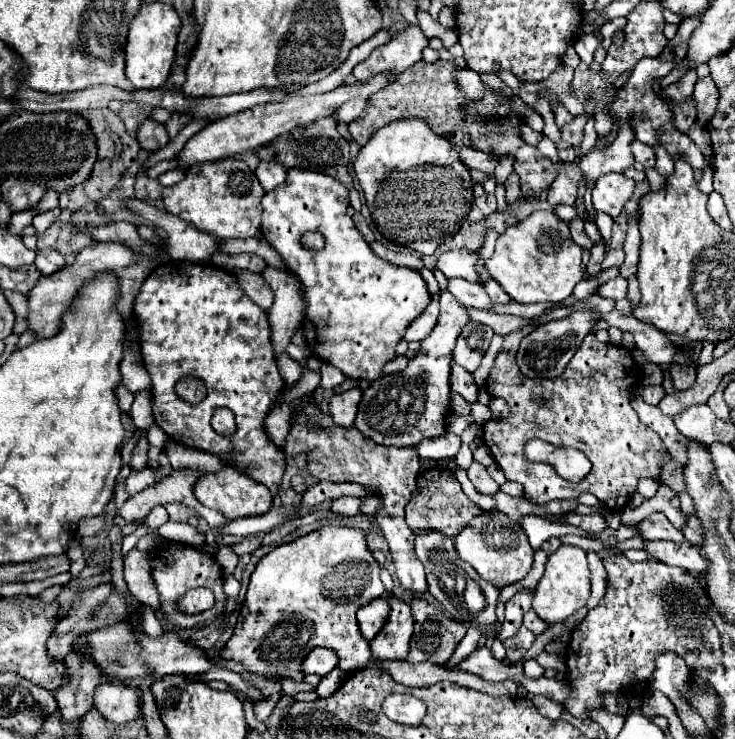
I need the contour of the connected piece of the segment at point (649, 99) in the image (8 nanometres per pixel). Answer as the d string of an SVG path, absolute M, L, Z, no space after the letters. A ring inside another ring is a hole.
M644 58L636 64L632 76L628 78L626 86L618 90L616 98L608 104L608 114L610 118L618 124L618 126L624 126L624 124L632 124L632 130L634 130L634 136L636 140L640 142L646 142L650 146L654 146L658 140L666 146L668 154L672 156L672 160L686 160L692 168L700 168L704 170L704 176L700 180L700 190L710 194L714 188L712 188L712 170L708 170L708 164L700 152L700 148L682 132L678 132L676 128L672 128L672 122L670 122L670 110L666 108L666 102L660 100L656 96L656 92L652 90L652 80L654 78L660 78L660 76L666 76L670 70L674 68L674 64L664 64L664 62L658 62L656 58Z

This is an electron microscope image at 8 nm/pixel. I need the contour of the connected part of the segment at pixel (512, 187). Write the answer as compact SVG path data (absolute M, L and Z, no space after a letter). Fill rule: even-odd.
M512 172L512 174L508 176L508 180L504 182L504 188L506 188L506 200L508 200L508 204L514 204L516 200L520 200L522 192L520 192L520 184L518 184L516 172Z

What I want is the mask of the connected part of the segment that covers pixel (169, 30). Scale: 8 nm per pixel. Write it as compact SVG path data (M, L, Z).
M152 2L142 4L134 16L126 44L126 76L134 88L162 88L170 76L170 68L176 58L176 44L180 32L180 16L170 4Z

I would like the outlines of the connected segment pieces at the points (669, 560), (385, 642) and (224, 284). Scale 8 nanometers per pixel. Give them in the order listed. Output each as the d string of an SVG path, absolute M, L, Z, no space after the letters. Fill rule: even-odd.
M656 540L656 542L646 542L644 544L644 550L652 556L652 558L656 558L656 560L660 560L660 562L664 562L664 564L670 564L670 566L680 566L680 568L684 568L684 570L688 570L688 572L692 572L692 574L696 574L696 572L704 572L706 570L706 566L708 566L708 562L700 556L700 552L698 552L698 546L688 546L688 544L672 544L672 542L668 542L668 540Z
M390 596L390 614L384 628L370 642L370 650L378 660L404 660L408 654L408 642L412 636L412 612L410 604Z
M168 260L160 266L156 266L150 276L144 280L136 302L134 302L134 316L138 322L138 342L140 352L144 358L144 368L148 370L152 378L152 410L156 424L176 442L198 448L204 452L214 454L226 454L230 448L240 452L234 454L232 462L236 466L254 466L250 470L250 476L262 484L266 484L272 492L278 490L278 484L284 474L284 452L270 444L264 434L264 418L272 410L274 402L280 398L284 390L284 380L280 378L274 350L270 342L270 324L268 314L258 304L254 304L244 292L240 292L236 278L220 270L212 264L194 264L194 262L180 262L180 260ZM192 374L206 382L208 396L204 402L196 406L186 406L176 394L174 384L180 376ZM216 408L230 408L236 416L236 434L230 438L220 436L214 432L210 418L214 416Z

